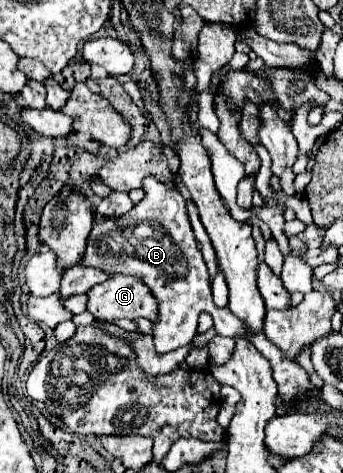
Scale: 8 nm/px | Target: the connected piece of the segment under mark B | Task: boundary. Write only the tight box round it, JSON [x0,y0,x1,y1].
[82,176,318,408]

